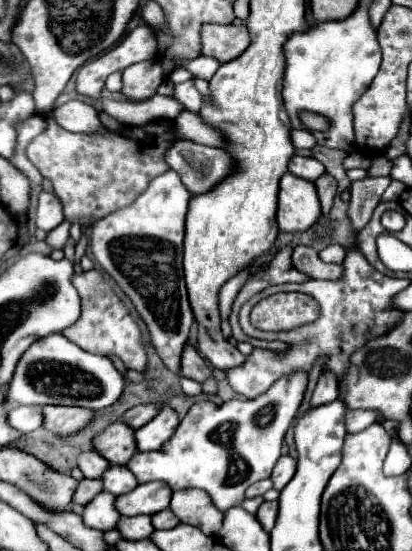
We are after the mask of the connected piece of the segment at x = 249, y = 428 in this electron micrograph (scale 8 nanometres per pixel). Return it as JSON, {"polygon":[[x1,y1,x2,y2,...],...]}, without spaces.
{"polygon":[[296,373,290,379,278,379,268,393,256,397,256,399,234,399,234,401,226,401,226,403,212,403,212,401,198,401,190,407,190,411,186,413,186,417,180,421,176,433,172,435,172,439,168,439,168,443,164,443,164,447,160,447,158,451,144,451,144,453,136,453,130,461,128,461,128,469,136,475,136,479,140,483,150,483,150,481,162,481,166,483,172,491,180,491,180,489,202,489,206,491,214,505,220,511,228,511,234,505,240,505,246,497,244,491,262,479,268,479,272,475,272,469,280,457,280,449,282,449,282,437,286,435,288,427,292,425,292,419,300,407,300,401,304,397,306,391,306,383,308,383,308,375,306,373]]}

